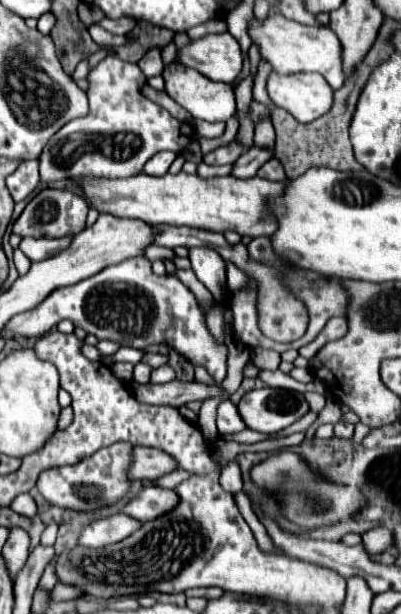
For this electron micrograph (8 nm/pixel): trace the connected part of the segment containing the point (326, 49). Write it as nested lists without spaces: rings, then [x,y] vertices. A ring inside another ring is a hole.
[[[268,17],[264,21],[252,19],[248,23],[248,35],[252,43],[258,45],[262,59],[266,59],[274,71],[290,75],[290,73],[300,73],[300,71],[316,71],[322,73],[324,79],[330,83],[332,91],[340,89],[344,85],[344,71],[342,71],[342,57],[340,57],[340,41],[334,35],[332,29],[328,27],[306,27],[296,21],[290,21],[286,17]]]

